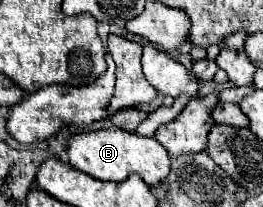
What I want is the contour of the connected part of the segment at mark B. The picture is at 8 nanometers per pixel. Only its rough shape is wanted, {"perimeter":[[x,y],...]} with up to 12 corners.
{"perimeter":[[123,127],[75,133],[75,169],[103,181],[169,173],[155,137]]}

